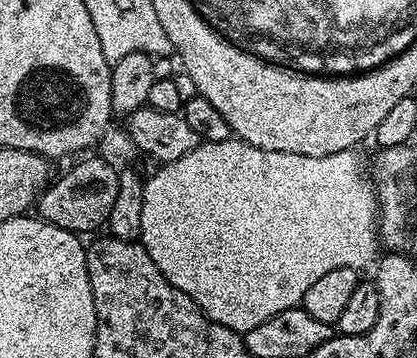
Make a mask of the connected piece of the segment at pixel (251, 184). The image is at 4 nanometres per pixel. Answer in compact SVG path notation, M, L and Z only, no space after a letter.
M230 139L228 141L201 141L193 150L174 162L162 164L145 181L143 191L143 223L139 244L145 248L147 255L163 271L165 278L179 291L183 291L215 323L231 331L244 334L259 323L267 323L279 311L298 308L307 295L307 287L313 286L327 271L347 267L358 271L364 265L372 266L378 260L379 234L377 231L377 190L367 172L367 165L353 149L344 149L335 155L291 155L287 151L263 151L251 147L251 143Z

